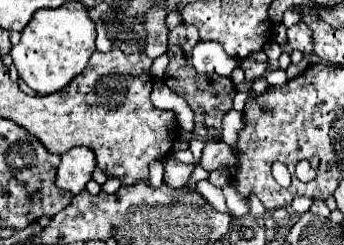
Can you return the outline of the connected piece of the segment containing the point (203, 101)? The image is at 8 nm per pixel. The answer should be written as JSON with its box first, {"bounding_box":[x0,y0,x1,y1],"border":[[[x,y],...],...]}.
{"bounding_box":[164,24,234,140],"border":[[[180,24],[170,32],[168,38],[168,58],[170,64],[164,72],[164,82],[170,90],[174,90],[178,96],[182,96],[188,106],[194,110],[196,118],[196,128],[194,134],[204,136],[208,140],[218,140],[222,136],[222,116],[232,110],[232,100],[234,100],[234,84],[230,78],[218,76],[218,74],[198,74],[192,66],[192,48],[200,40],[198,30],[192,24]]]}

